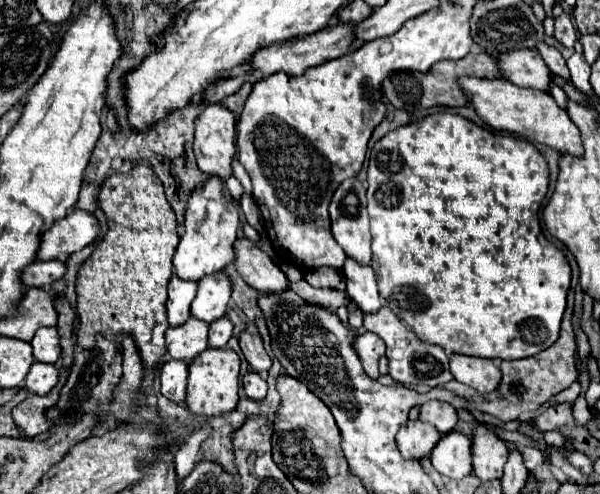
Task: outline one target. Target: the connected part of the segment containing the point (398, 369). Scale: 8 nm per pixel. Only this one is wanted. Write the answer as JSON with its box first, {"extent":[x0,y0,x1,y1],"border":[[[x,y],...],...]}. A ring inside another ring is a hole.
{"extent":[363,307,453,387],"border":[[[381,307],[377,313],[365,315],[363,327],[367,331],[379,335],[385,341],[385,345],[387,345],[387,359],[389,359],[389,375],[395,381],[399,381],[399,383],[421,383],[421,385],[429,385],[429,387],[439,387],[439,385],[445,385],[447,381],[453,379],[453,375],[449,371],[449,357],[447,357],[447,353],[439,345],[431,345],[431,343],[419,341],[415,337],[415,333],[409,331],[389,307]]]}

